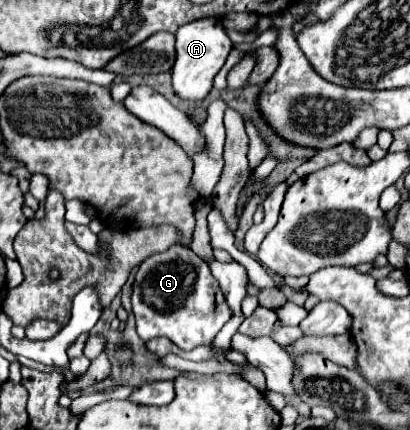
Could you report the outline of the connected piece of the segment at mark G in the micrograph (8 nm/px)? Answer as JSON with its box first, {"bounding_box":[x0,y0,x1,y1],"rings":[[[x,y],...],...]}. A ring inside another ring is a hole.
{"bounding_box":[132,245,232,351],"rings":[[[176,245],[140,263],[134,281],[132,309],[142,341],[168,337],[182,351],[192,351],[198,345],[212,343],[224,323],[232,317],[232,309],[224,301],[218,281],[212,277],[208,265],[194,255],[192,249]]]}

